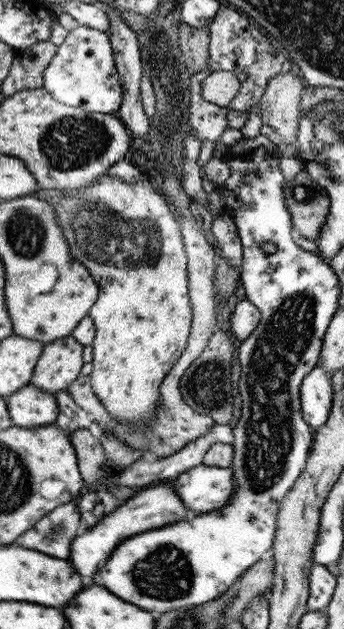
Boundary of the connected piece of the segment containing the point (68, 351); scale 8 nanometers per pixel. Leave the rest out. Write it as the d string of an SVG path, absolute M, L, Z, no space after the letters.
M74 336L56 339L43 348L31 384L54 395L60 390L68 391L68 386L79 377L84 364L82 344Z

